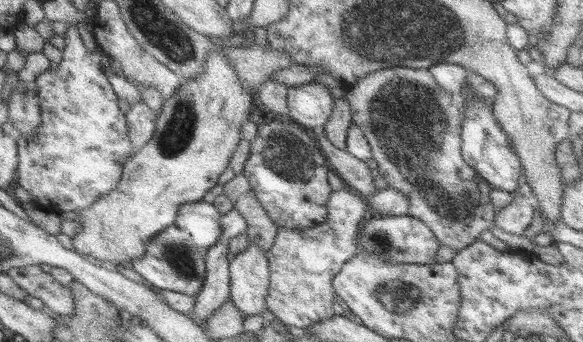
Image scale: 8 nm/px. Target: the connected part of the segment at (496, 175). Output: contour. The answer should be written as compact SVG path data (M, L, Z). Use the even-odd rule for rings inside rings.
M465 86L460 89L458 102L461 104L463 121L460 127L460 154L462 160L470 165L493 190L512 193L521 181L526 181L518 157L510 146L496 119L492 116L492 100L472 94Z

